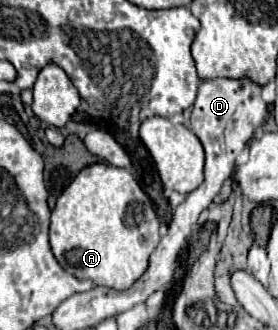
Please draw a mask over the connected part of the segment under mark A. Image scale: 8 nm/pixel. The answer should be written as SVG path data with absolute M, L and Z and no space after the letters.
M93 163L79 171L59 195L51 211L49 239L55 259L67 273L121 291L145 273L149 255L161 237L153 203L135 177L127 169Z

